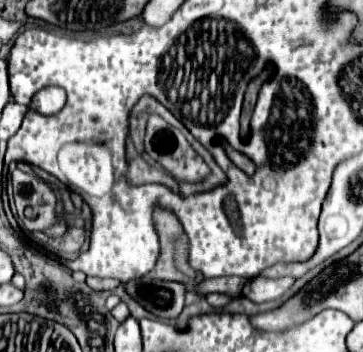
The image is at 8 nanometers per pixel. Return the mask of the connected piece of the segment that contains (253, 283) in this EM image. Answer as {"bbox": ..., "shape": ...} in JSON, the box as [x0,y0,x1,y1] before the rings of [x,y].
{"bbox":[244,276,294,302],"shape":[[[284,276],[284,278],[254,278],[244,286],[244,296],[252,302],[268,302],[268,300],[276,300],[278,296],[282,296],[290,286],[292,286],[294,278]]]}

